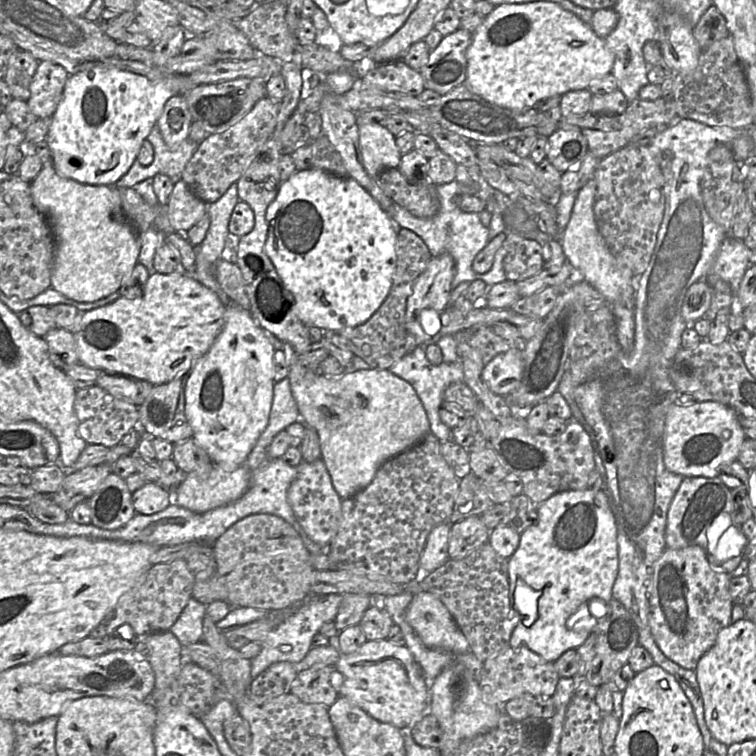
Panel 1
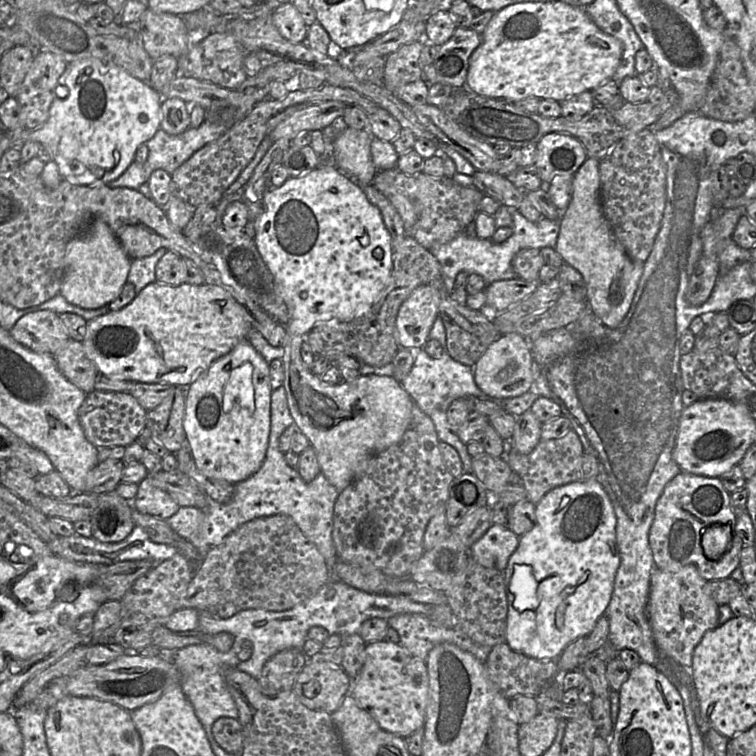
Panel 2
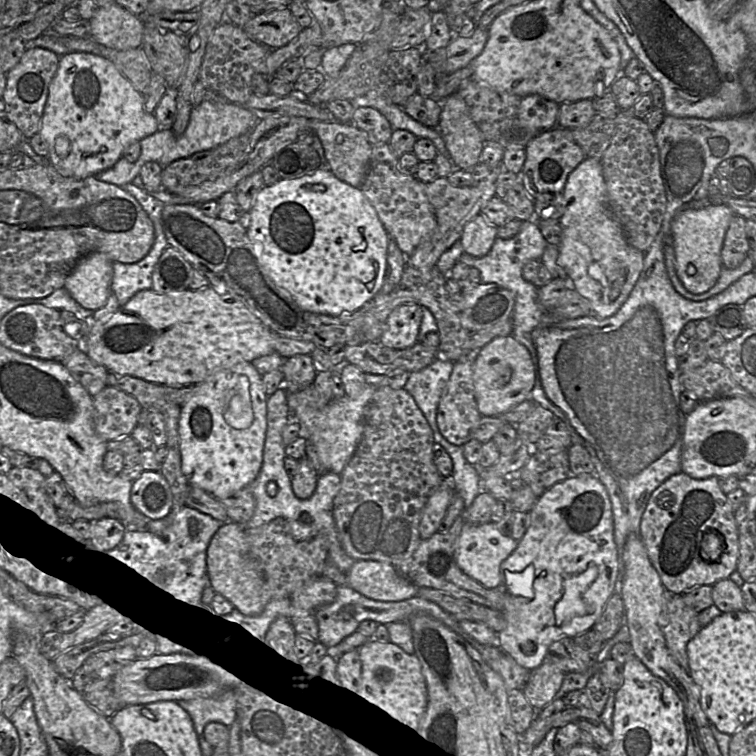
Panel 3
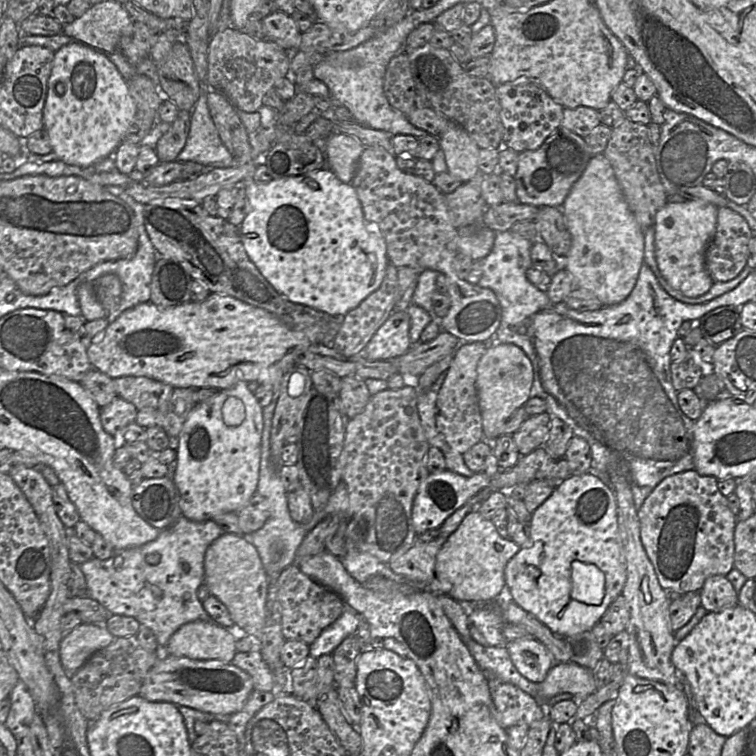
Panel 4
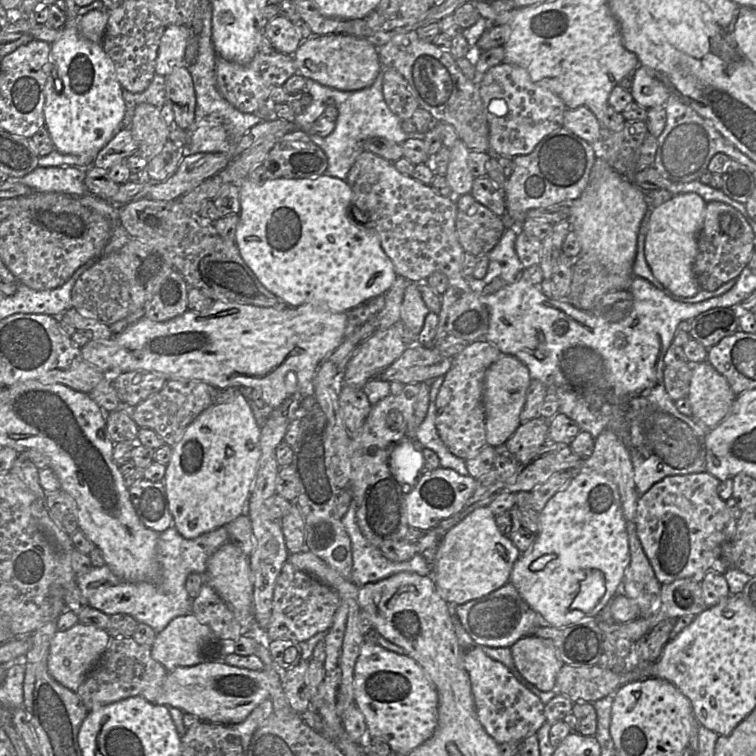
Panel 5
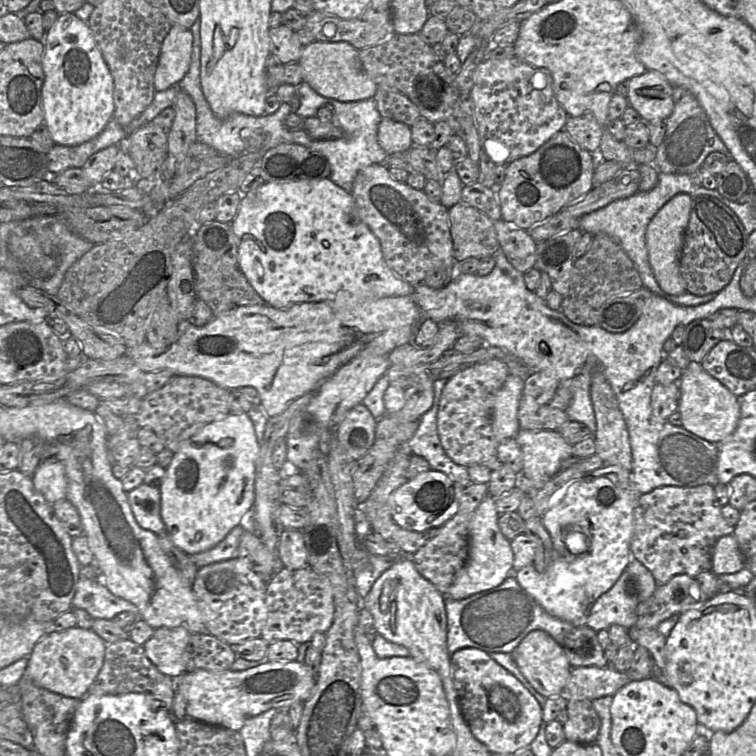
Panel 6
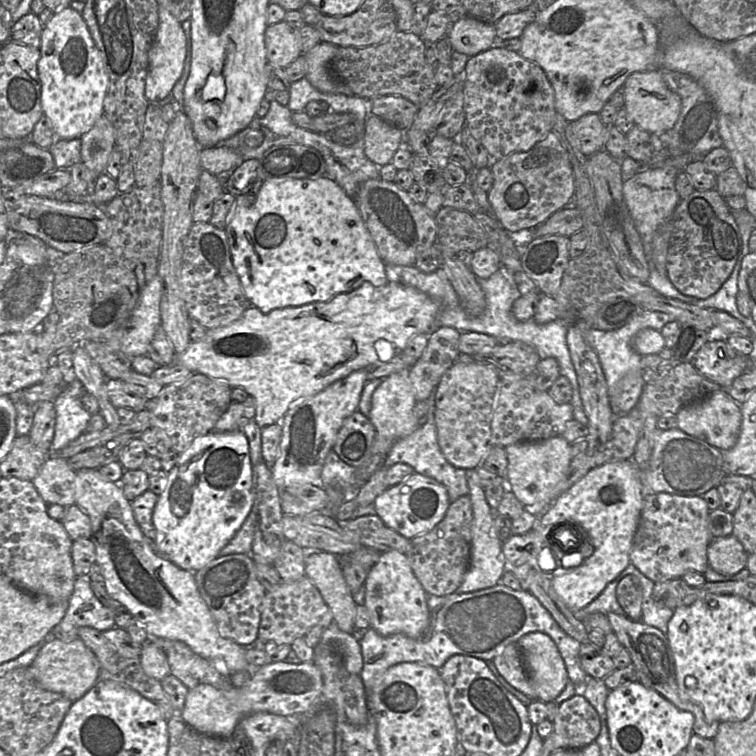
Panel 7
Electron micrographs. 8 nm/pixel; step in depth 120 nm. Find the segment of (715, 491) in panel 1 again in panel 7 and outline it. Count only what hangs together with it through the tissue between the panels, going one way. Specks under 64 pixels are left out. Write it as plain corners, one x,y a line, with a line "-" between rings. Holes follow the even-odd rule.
663,492
645,496
630,550
630,563
654,582
681,578
688,571
703,574
709,567
707,548
712,541
709,513
702,496
687,497

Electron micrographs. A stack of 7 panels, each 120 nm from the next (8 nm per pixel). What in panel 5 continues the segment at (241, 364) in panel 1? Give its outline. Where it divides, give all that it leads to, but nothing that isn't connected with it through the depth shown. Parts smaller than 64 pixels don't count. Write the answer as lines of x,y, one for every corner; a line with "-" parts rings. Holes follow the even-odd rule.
242,394
229,403
210,406
187,427
184,436
172,448
172,457
163,480
173,526
182,537
195,539
224,527
242,514
248,516
250,495
261,456
260,436
261,429

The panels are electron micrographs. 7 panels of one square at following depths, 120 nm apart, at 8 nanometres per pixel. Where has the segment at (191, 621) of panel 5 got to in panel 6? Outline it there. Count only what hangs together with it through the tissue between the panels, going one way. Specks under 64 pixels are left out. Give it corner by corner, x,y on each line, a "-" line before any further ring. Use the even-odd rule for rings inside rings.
183,626
155,629
152,637
143,645
145,654
161,673
178,679
187,672
191,635

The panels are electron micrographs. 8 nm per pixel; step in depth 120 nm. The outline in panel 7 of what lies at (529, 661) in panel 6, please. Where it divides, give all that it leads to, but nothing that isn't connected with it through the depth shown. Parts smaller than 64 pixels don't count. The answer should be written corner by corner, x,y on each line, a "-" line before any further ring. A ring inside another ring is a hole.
542,632
526,634
517,644
536,698
544,703
555,702
570,682
556,644

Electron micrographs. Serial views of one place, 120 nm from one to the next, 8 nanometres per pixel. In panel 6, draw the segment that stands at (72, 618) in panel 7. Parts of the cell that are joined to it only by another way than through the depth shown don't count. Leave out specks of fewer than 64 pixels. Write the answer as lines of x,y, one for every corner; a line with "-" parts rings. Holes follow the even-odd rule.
80,578
77,591
72,600
72,607
87,611
93,619
113,620
122,612
132,612
139,617
138,608
131,602
115,596
102,581
93,581

